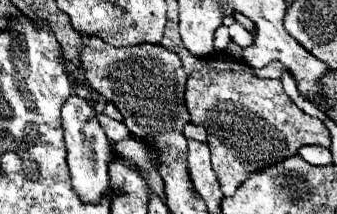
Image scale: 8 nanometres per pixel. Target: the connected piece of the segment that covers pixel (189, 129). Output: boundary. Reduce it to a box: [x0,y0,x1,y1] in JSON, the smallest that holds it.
[184,124,206,142]

